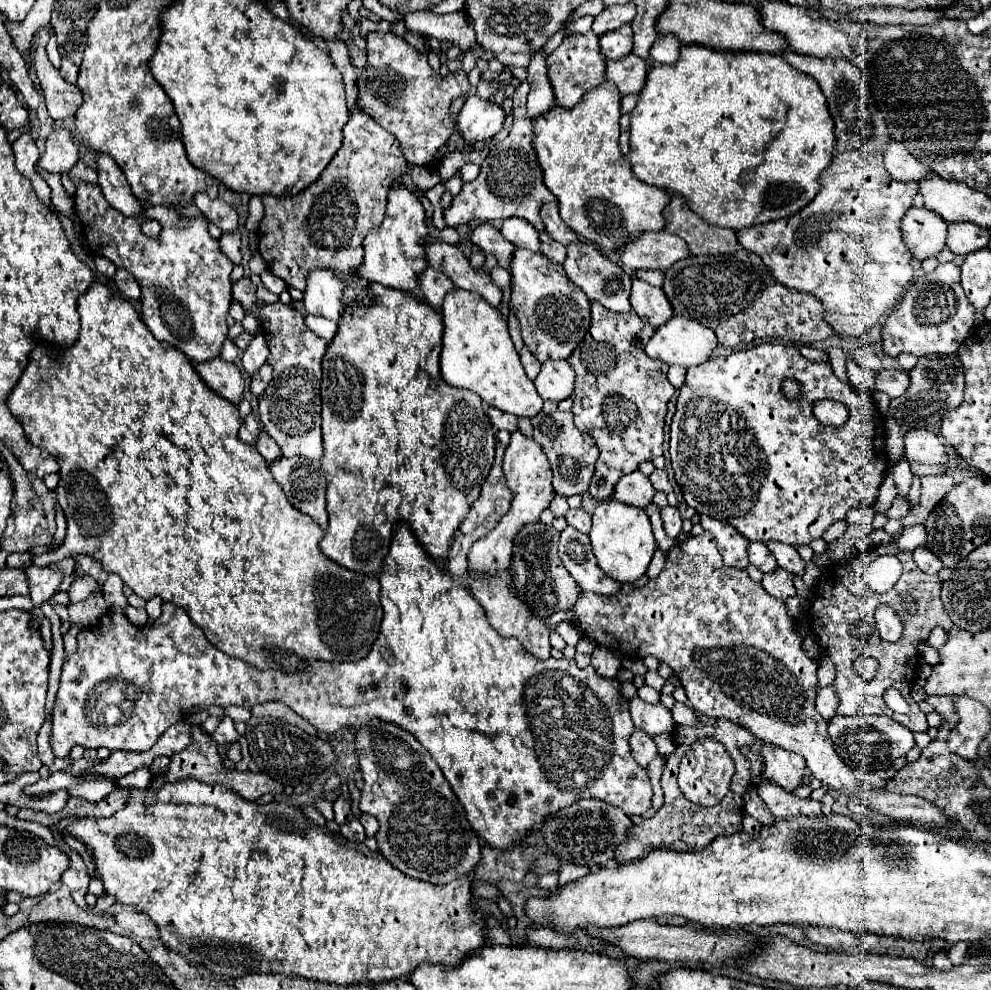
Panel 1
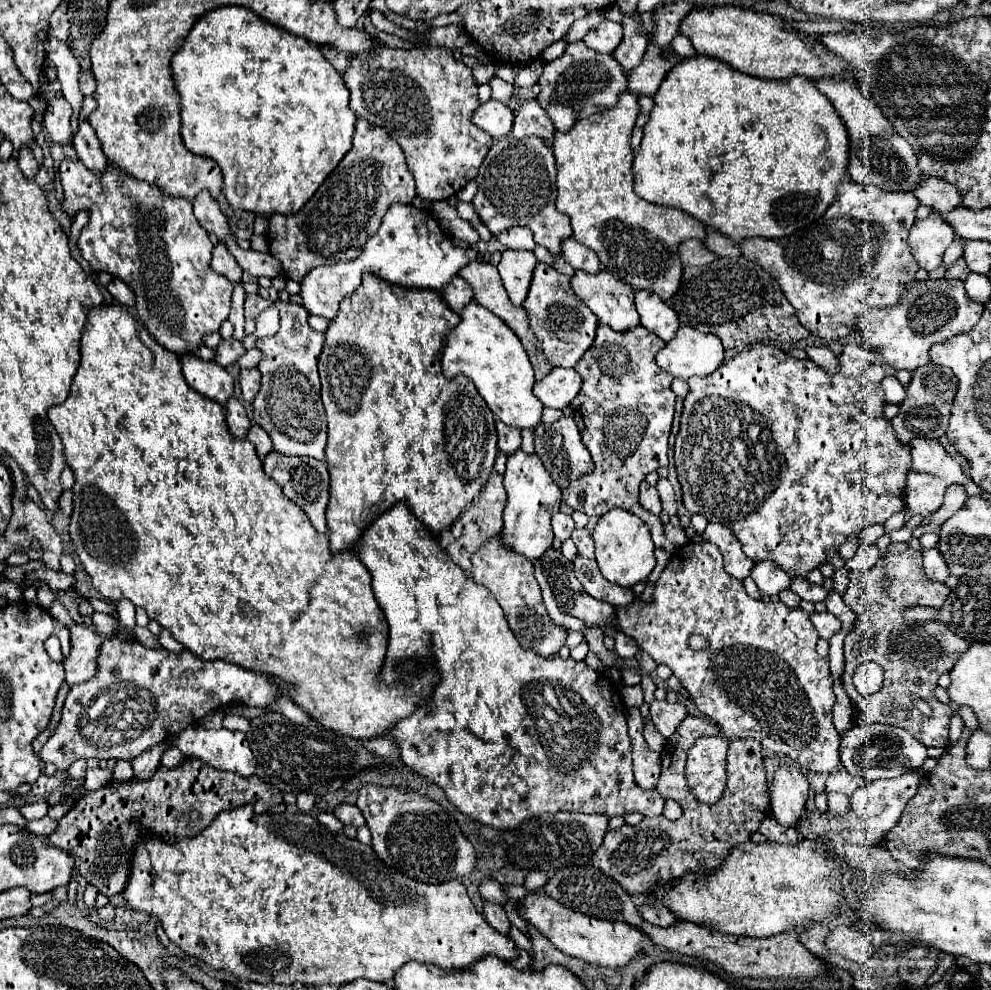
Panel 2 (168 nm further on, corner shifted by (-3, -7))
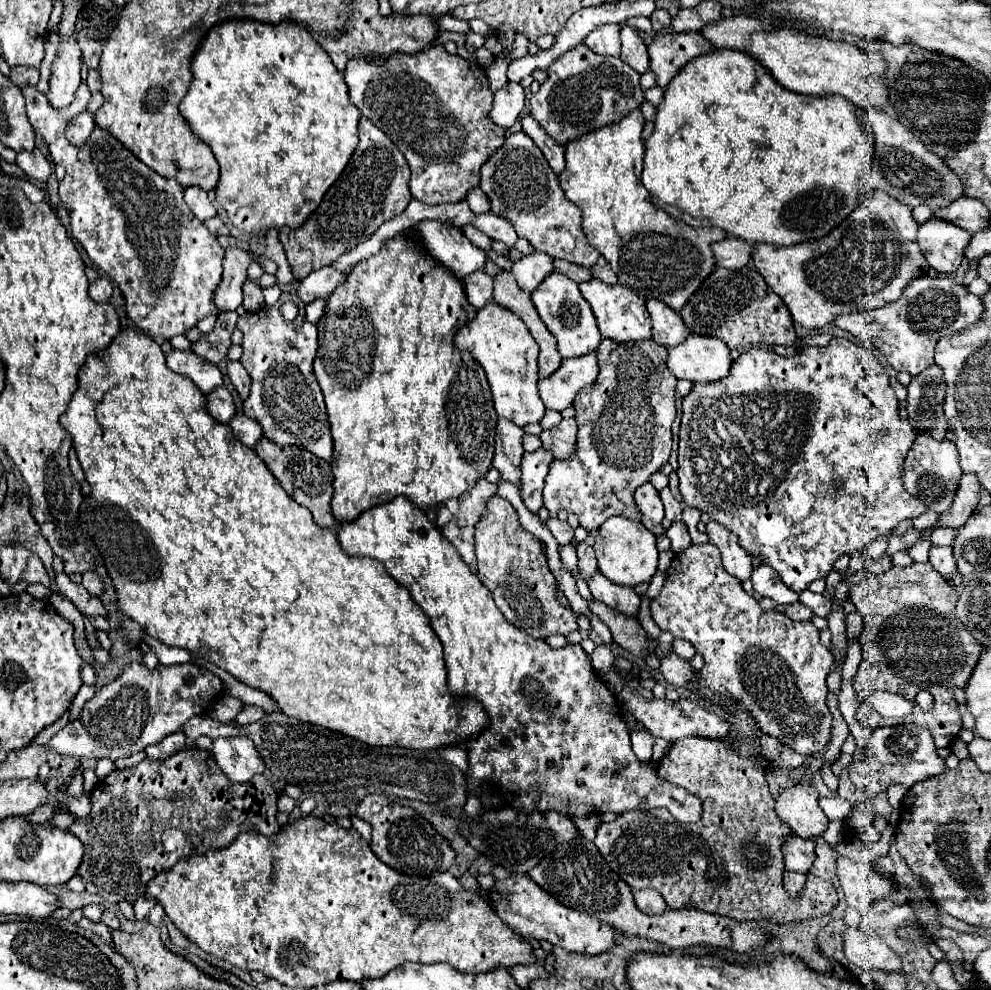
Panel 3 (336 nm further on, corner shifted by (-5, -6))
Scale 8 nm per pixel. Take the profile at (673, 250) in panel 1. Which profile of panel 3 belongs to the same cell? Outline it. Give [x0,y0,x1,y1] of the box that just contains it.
[712,237,752,269]

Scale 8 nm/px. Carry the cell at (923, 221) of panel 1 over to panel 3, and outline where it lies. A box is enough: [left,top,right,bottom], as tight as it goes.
[918,217,970,273]

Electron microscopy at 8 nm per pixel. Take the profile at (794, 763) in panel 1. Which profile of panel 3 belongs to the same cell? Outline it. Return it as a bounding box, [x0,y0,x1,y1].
[776,785,828,839]

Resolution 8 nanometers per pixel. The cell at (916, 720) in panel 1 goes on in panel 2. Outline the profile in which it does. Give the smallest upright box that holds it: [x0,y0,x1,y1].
[844,548,970,748]

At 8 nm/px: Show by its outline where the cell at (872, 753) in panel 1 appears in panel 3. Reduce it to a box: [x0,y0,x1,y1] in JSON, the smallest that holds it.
[848,725,944,797]

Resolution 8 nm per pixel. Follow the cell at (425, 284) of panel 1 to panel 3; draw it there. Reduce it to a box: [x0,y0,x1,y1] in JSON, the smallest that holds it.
[462,271,492,309]

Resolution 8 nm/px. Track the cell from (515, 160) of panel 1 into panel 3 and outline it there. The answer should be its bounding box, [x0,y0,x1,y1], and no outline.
[480,133,600,267]

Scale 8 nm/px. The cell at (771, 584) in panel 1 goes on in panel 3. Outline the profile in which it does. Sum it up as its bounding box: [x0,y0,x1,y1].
[775,601,812,621]

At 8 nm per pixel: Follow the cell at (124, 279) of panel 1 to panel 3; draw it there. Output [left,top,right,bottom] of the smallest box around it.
[88,277,114,303]

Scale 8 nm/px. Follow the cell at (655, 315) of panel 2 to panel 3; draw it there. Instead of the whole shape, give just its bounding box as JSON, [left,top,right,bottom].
[646,299,688,347]

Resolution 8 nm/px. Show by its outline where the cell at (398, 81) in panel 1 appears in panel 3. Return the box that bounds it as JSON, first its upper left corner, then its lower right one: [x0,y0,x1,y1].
[346,45,504,203]

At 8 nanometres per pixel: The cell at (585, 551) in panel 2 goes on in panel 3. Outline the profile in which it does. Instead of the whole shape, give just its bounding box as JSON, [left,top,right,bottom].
[576,541,598,579]

